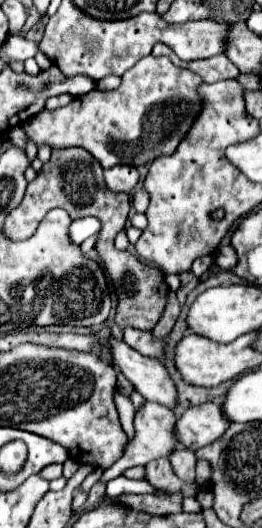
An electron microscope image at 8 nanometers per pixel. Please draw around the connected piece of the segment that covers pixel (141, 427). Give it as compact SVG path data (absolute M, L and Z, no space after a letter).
M143 402L143 406L135 412L133 426L135 426L135 436L127 438L123 456L111 468L107 468L103 472L103 476L99 478L99 482L109 482L109 480L121 476L131 466L145 466L147 462L157 460L157 456L169 458L169 454L177 448L175 436L171 436L171 428L175 426L175 416L173 416L173 412L167 406L161 406L157 402Z

